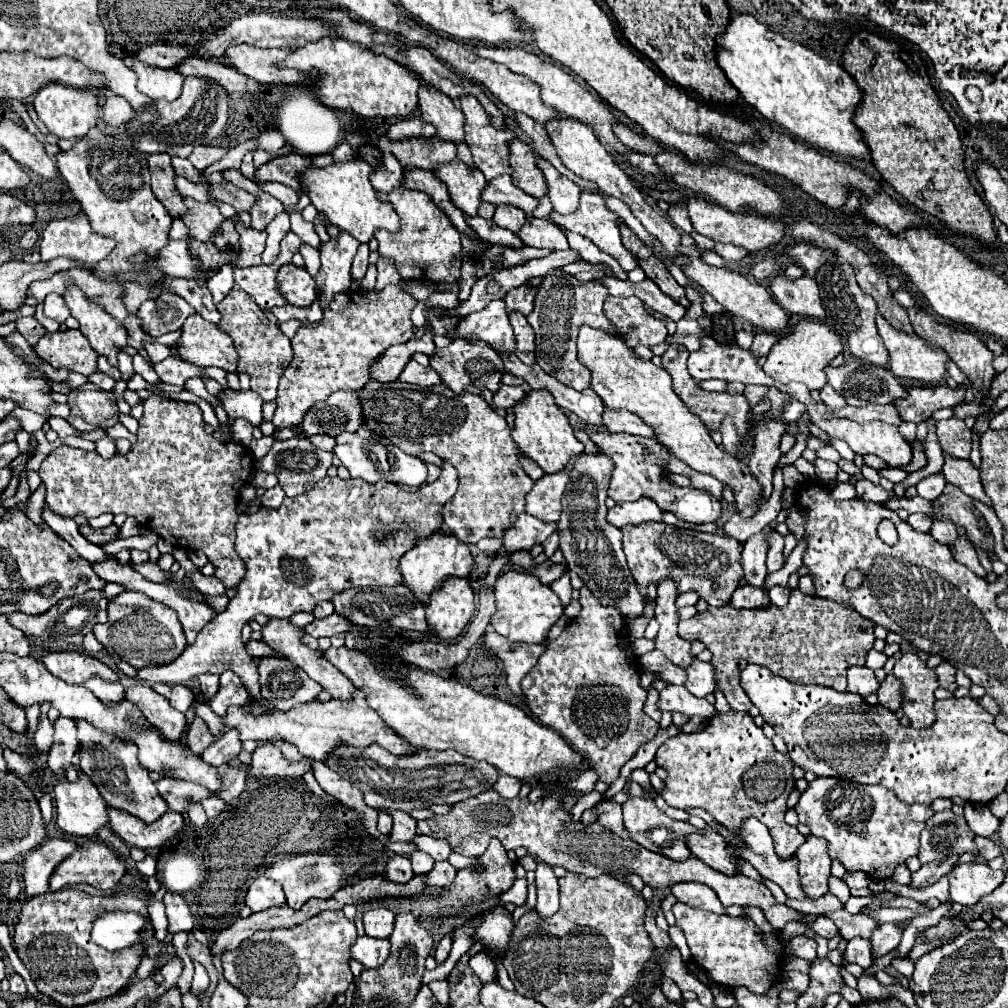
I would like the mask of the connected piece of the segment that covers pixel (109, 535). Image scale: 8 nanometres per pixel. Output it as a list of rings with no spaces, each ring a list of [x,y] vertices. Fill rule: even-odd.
[[[89,524],[81,526],[81,536],[85,536],[85,540],[89,540],[91,544],[105,544],[105,542],[111,542],[115,536],[117,536],[119,528],[117,526],[107,526],[107,528],[101,528],[101,530],[95,530],[91,528]]]

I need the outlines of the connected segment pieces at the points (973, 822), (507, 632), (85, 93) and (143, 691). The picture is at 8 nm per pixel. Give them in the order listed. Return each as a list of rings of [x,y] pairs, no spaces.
[[[965,804],[965,820],[979,836],[991,836],[999,828],[999,818],[995,818],[985,804]]]
[[[509,570],[501,574],[495,582],[495,598],[497,598],[497,612],[491,620],[491,626],[497,634],[509,638],[511,642],[529,642],[537,644],[547,638],[549,628],[563,616],[563,606],[557,594],[541,584],[533,574]]]
[[[47,84],[37,92],[33,106],[51,134],[57,138],[83,138],[97,124],[99,118],[99,96],[91,90],[77,90],[61,84]]]
[[[133,684],[127,688],[127,700],[131,704],[137,704],[141,708],[143,716],[155,726],[161,728],[163,734],[171,740],[179,740],[183,726],[185,726],[185,714],[177,712],[167,698],[159,696],[151,686],[147,684]]]

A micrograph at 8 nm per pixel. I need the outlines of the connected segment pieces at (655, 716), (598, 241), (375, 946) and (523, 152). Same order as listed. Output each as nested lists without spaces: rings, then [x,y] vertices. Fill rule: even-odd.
[[[651,688],[651,690],[649,690],[649,696],[647,696],[647,702],[645,702],[645,714],[647,714],[651,720],[655,720],[655,722],[661,720],[661,712],[659,712],[659,708],[657,708],[657,702],[659,702],[659,692]]]
[[[583,192],[583,194],[581,194],[581,200],[579,200],[579,206],[577,206],[577,212],[567,214],[567,216],[557,214],[557,212],[551,212],[549,220],[551,220],[553,224],[569,230],[569,232],[577,232],[577,234],[589,238],[589,240],[591,240],[595,246],[599,246],[603,252],[611,254],[611,256],[621,264],[623,270],[629,272],[629,270],[633,270],[633,268],[637,266],[637,258],[635,258],[635,256],[623,246],[623,242],[621,242],[621,232],[619,232],[619,222],[621,222],[621,218],[615,216],[613,212],[609,212],[609,210],[605,208],[605,200],[603,200],[601,194]]]
[[[361,936],[353,942],[351,948],[351,958],[363,964],[363,970],[371,970],[371,968],[379,968],[387,956],[389,956],[389,940],[379,940],[379,938],[369,938],[369,936]]]
[[[513,140],[509,144],[509,164],[513,168],[511,178],[513,184],[519,186],[523,192],[527,192],[533,198],[543,198],[547,194],[547,184],[541,174],[541,170],[535,164],[535,154],[529,144],[521,140]]]

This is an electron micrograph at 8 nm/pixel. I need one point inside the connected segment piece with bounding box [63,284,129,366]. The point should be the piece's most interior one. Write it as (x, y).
(103, 332)

